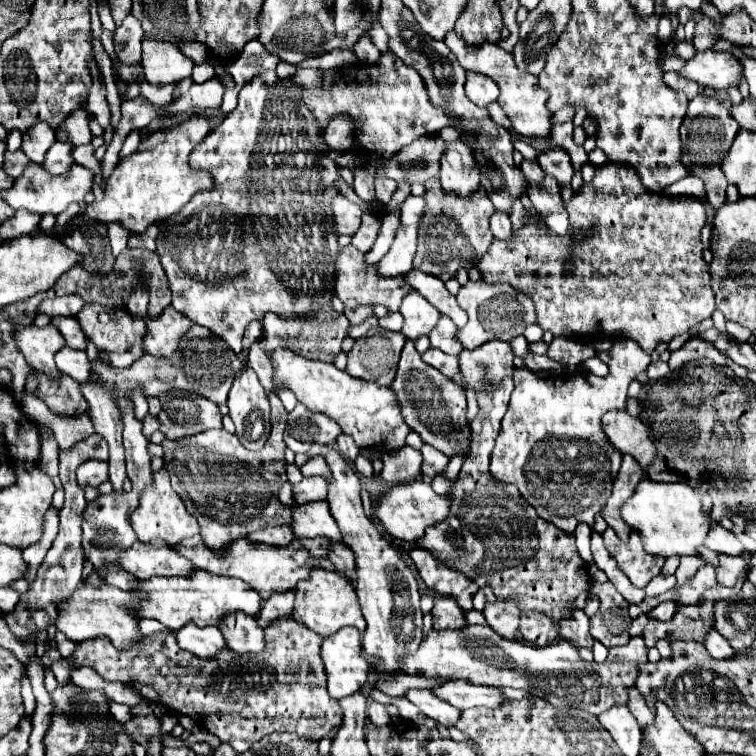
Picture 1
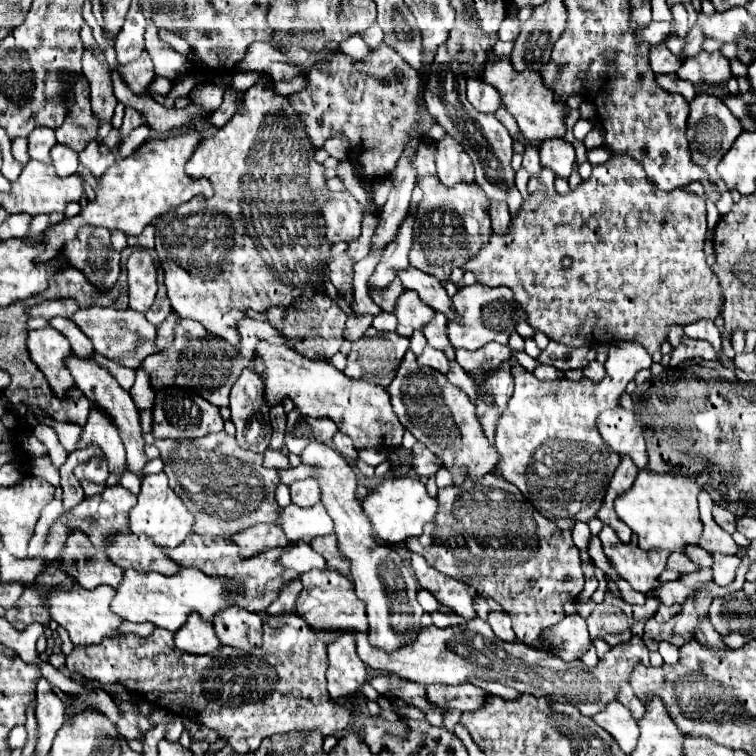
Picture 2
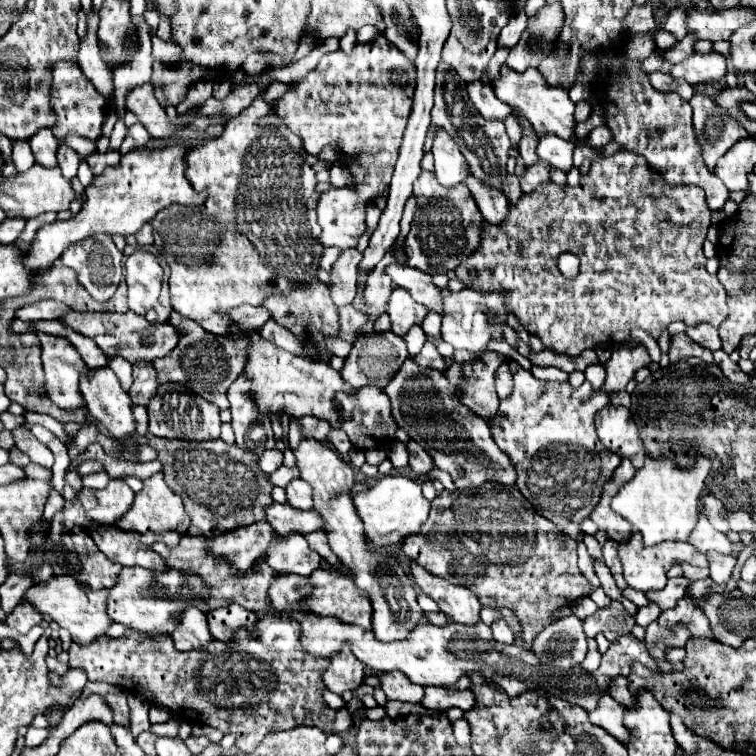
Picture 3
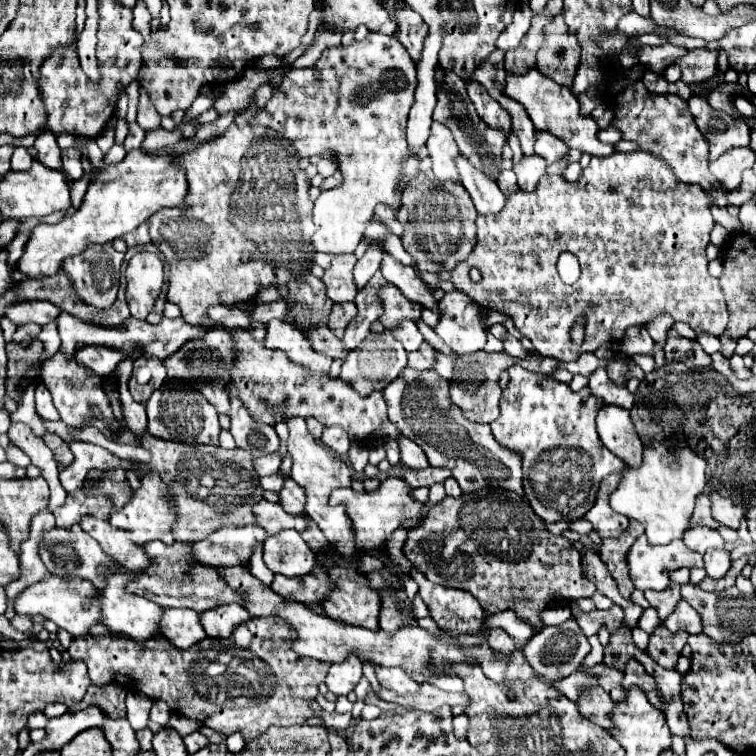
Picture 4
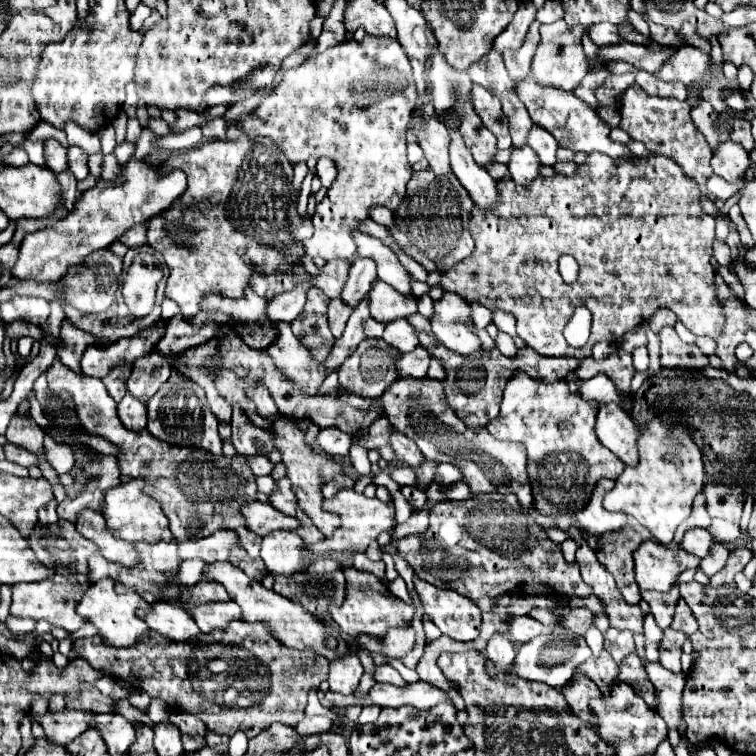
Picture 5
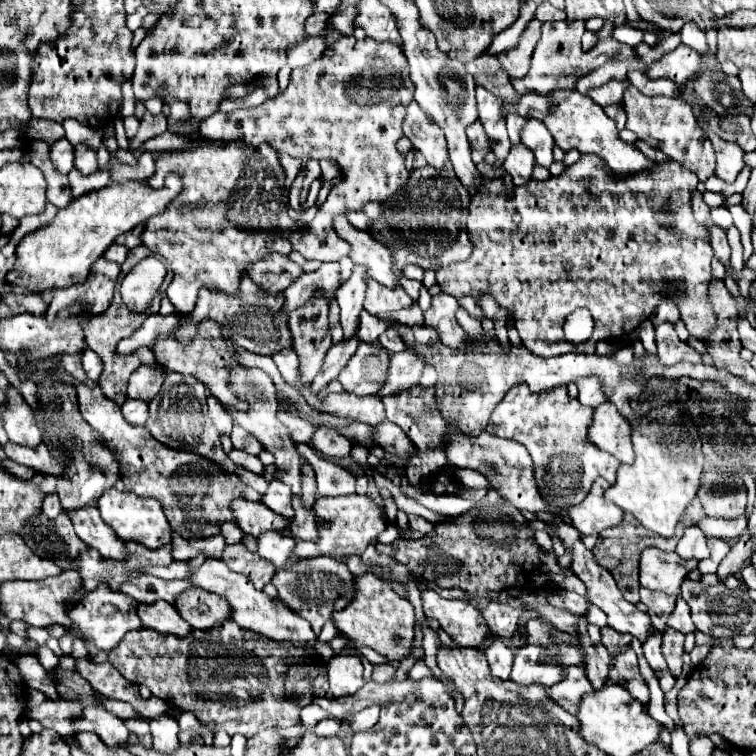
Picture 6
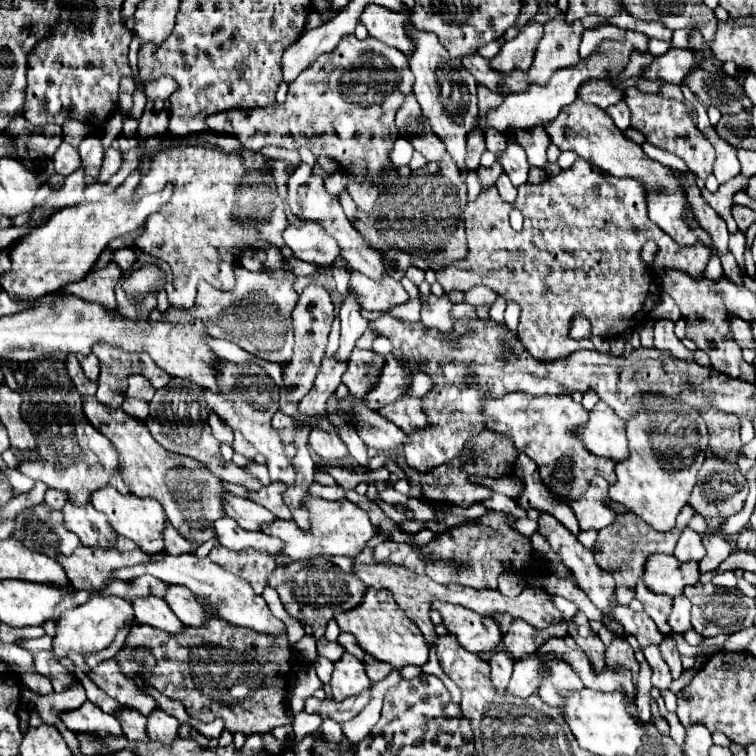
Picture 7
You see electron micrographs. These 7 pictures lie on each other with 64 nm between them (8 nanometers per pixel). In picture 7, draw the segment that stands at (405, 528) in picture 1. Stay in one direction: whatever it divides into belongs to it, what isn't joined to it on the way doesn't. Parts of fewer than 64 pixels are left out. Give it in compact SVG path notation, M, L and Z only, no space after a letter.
M306 498L306 506L310 510L310 532L302 532L292 520L276 520L264 528L264 532L278 536L286 542L284 554L288 554L292 560L310 560L316 556L358 556L362 548L368 544L372 536L378 534L378 528L370 522L364 508L360 508L356 502L350 502L348 498L342 500L324 500L324 498Z

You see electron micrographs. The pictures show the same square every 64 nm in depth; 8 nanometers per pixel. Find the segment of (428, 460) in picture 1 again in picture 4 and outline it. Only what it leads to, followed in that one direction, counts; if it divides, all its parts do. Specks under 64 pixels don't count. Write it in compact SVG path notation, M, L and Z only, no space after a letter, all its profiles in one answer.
M400 438L400 450L402 450L402 462L410 468L410 470L424 470L428 468L428 458L424 456L424 450L412 442L410 438Z

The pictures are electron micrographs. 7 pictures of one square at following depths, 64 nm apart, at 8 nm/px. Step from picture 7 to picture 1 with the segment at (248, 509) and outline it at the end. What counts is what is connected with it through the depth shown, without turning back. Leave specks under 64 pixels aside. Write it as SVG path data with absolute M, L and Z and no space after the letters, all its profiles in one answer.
M316 502L316 504L304 504L294 506L292 512L292 528L298 538L316 538L316 536L328 536L334 542L342 542L342 532L336 524L336 520L330 514L328 502Z

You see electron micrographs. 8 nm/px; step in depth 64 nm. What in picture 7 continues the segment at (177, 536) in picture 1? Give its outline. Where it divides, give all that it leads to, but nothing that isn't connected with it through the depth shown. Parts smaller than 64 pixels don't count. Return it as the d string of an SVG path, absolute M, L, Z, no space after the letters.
M106 486L92 494L92 506L108 516L110 526L118 532L118 536L126 536L134 540L144 552L156 554L164 550L164 526L166 514L158 500L154 498L138 498L134 494L120 494L116 488Z

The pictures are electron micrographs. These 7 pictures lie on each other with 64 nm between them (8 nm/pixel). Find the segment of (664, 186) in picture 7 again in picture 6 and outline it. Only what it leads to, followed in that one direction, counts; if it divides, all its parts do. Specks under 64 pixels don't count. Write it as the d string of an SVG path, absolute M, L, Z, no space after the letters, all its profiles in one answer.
M576 90L558 96L558 102L548 112L532 110L530 112L530 118L540 120L550 130L556 146L560 146L562 150L566 150L566 152L568 150L578 150L582 154L596 154L616 174L640 172L640 170L652 168L652 164L654 164L652 160L644 158L644 154L634 144L626 144L626 142L622 142L618 138L618 130L616 130L614 122L604 114L602 106L598 106L588 96L582 96Z

